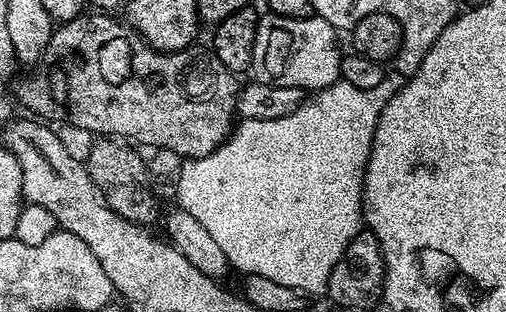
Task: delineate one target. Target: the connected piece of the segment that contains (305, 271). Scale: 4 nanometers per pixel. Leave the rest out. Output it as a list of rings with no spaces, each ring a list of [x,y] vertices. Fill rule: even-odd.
[[[395,72],[385,73],[382,84],[375,88],[354,88],[354,84],[346,84],[344,81],[334,83],[324,90],[315,91],[310,100],[303,102],[290,116],[278,116],[278,120],[244,120],[235,127],[228,139],[217,148],[201,158],[189,158],[181,168],[181,179],[177,184],[175,201],[179,209],[190,212],[210,236],[214,236],[214,244],[226,252],[229,267],[241,270],[241,275],[257,274],[266,276],[266,280],[274,280],[278,284],[286,284],[286,288],[299,290],[305,296],[311,296],[325,289],[328,284],[330,272],[334,272],[334,264],[342,260],[342,252],[346,252],[346,244],[354,240],[354,236],[362,229],[362,195],[364,193],[364,173],[370,156],[370,148],[374,140],[374,128],[378,124],[378,116],[382,108],[404,87],[406,78]]]

